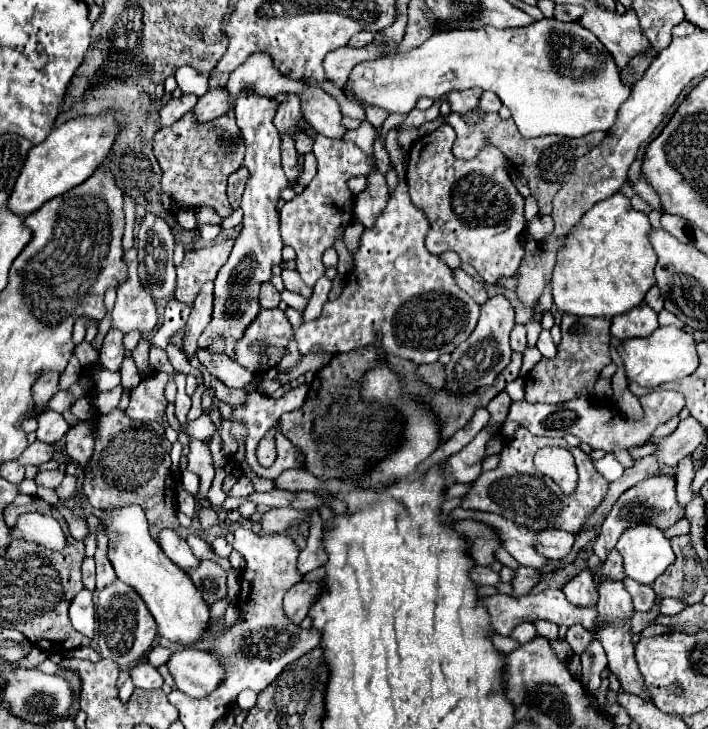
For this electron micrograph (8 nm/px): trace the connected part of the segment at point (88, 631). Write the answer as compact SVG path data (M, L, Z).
M80 590L76 598L70 602L70 620L72 626L82 632L84 636L92 638L94 636L94 626L96 626L96 608L94 608L94 592L90 590Z

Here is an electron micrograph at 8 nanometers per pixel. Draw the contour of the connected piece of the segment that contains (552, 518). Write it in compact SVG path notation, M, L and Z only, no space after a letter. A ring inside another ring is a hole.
M518 428L516 438L506 444L506 448L500 454L500 464L492 472L482 472L478 480L474 482L470 494L464 498L462 508L464 510L480 510L480 512L492 512L498 516L504 516L520 526L532 528L534 532L556 528L556 530L566 530L572 534L578 534L584 526L584 522L590 518L592 510L604 500L608 492L608 480L600 478L596 474L594 462L590 454L582 452L580 448L572 448L566 444L564 438L548 438L548 436L534 436L524 428ZM544 446L566 446L578 466L578 488L572 494L564 494L560 486L552 478L544 478L538 474L536 466L532 464L534 452Z

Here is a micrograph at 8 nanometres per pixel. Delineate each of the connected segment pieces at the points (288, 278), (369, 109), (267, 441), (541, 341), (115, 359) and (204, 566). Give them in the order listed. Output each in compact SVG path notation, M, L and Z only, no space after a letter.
M284 268L284 270L282 270L282 280L284 280L284 288L286 288L286 290L296 292L296 294L300 294L300 296L304 296L304 298L310 298L310 296L312 296L312 288L302 282L302 278L300 278L300 274L298 274L296 270Z
M363 106L366 112L366 120L369 121L375 128L382 126L386 118L389 116L389 113L380 107L372 106Z
M272 430L258 444L258 462L262 466L272 466L274 460L276 460L276 448L274 448L274 430Z
M542 330L542 332L540 332L540 338L538 338L536 348L542 352L544 358L554 358L554 356L556 356L556 344L554 344L554 340L552 340L550 330Z
M112 328L106 338L104 338L104 344L100 348L100 364L112 372L118 372L120 370L120 364L122 364L122 358L124 358L124 346L122 346L122 338L124 334L116 328Z
M200 560L196 568L188 570L188 576L208 604L214 604L220 600L220 594L226 594L226 572L212 560Z

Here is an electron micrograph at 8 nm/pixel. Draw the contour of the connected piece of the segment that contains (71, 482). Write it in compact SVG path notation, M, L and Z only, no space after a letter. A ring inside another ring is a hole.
M66 476L66 478L62 480L62 484L56 488L56 494L58 494L58 498L62 498L62 500L74 498L76 492L78 492L78 480L76 480L76 476Z

